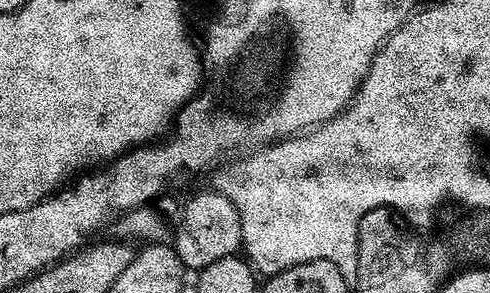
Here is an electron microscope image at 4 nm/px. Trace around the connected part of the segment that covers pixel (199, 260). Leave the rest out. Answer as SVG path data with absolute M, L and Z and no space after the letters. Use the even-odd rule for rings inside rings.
M196 193L184 205L180 213L180 226L176 229L174 248L178 259L182 259L185 270L199 271L209 267L210 263L235 254L241 248L244 236L240 226L240 216L230 203L220 193Z

